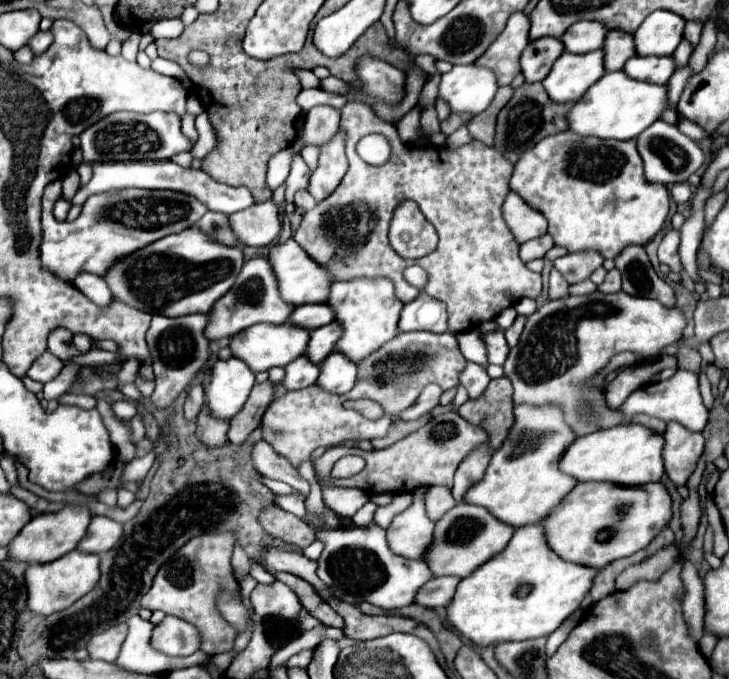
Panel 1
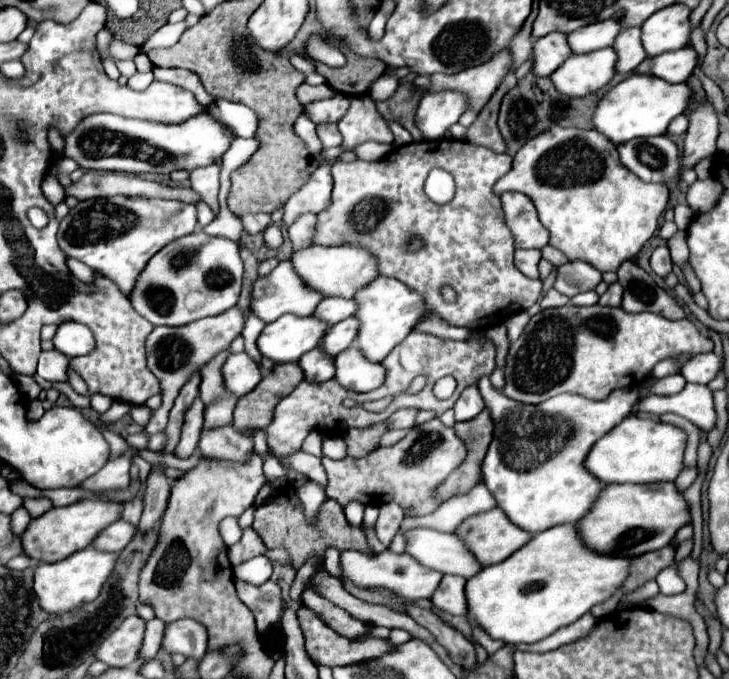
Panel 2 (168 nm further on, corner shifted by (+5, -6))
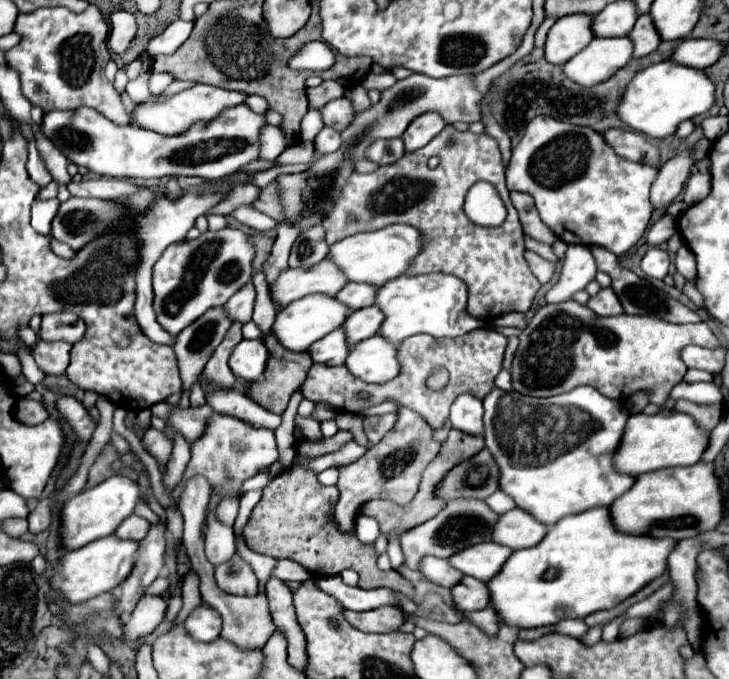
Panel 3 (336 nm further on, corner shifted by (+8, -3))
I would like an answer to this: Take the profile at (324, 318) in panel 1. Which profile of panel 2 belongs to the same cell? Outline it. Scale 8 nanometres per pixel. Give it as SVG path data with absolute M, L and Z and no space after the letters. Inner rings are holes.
M325 298L319 302L319 308L315 308L315 312L311 316L315 316L317 320L323 320L325 324L333 326L349 316L353 316L355 312L355 300L343 300L343 298Z

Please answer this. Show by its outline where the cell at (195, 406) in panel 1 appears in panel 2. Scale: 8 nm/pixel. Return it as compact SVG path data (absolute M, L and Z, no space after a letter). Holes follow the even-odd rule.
M195 398L191 408L185 412L185 422L181 428L181 440L175 448L175 456L189 458L197 450L201 426L203 426L203 402L199 398Z

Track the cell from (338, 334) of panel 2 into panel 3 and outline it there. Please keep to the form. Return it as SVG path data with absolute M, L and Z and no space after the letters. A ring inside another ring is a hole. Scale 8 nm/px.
M378 305L364 307L360 311L352 311L344 323L348 343L356 345L368 337L374 337L378 333L382 321L384 321L384 313L380 311Z

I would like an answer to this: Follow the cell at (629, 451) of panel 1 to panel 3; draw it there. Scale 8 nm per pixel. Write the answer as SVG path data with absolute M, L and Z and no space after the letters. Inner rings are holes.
M664 409L656 415L636 413L628 417L624 439L620 449L616 451L614 465L622 473L642 475L648 471L658 471L664 467L678 467L678 465L694 465L702 459L710 441L710 433L698 427L696 419L686 413L676 413L672 409Z

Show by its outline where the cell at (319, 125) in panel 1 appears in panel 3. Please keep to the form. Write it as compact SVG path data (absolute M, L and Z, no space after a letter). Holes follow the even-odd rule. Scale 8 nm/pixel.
M324 127L314 139L314 151L320 155L334 153L338 147L340 147L340 133L334 131L332 127Z

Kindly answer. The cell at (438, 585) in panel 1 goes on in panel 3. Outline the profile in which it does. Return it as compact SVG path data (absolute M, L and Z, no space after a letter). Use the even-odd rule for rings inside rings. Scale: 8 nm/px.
M464 577L456 587L452 587L452 599L460 611L478 611L490 605L490 589L484 581Z

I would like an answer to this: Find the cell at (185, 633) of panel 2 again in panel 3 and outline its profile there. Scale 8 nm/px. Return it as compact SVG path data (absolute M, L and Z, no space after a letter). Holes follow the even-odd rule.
M204 603L188 615L184 627L190 633L190 637L196 641L214 641L220 637L222 617L220 613L216 613L216 609Z

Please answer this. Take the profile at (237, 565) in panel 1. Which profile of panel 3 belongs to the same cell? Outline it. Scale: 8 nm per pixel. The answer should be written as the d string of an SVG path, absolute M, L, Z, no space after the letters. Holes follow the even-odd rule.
M228 495L220 505L218 505L218 519L224 523L224 525L234 525L234 519L236 519L236 513L238 513L238 503L240 503L240 497L238 495Z

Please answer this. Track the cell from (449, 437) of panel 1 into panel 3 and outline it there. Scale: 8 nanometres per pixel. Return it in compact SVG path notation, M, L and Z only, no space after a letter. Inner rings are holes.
M396 401L392 403L398 405L398 419L394 429L388 431L378 445L372 445L358 461L340 469L340 501L334 509L334 523L342 533L354 533L354 523L360 507L370 499L388 499L396 505L408 505L408 501L412 501L412 497L418 493L424 469L440 451L440 443L432 439L432 427L422 421L418 413L406 409Z

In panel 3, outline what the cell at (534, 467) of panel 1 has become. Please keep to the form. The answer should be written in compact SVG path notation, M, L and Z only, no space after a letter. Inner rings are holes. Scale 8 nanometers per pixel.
M582 385L570 393L548 399L494 389L488 393L488 397L484 397L484 409L484 439L500 467L500 489L508 493L520 509L532 513L546 525L554 525L558 519L574 513L610 505L636 481L634 475L620 473L614 467L614 453L620 447L624 425L630 413L624 403L608 401L608 397L600 395L594 387Z

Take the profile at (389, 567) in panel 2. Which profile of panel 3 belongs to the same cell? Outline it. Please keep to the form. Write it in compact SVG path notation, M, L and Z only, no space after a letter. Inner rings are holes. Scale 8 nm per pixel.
M424 557L420 561L420 571L432 583L436 583L440 587L448 587L448 589L458 585L464 577L464 573L454 569L448 559L438 559L438 557Z

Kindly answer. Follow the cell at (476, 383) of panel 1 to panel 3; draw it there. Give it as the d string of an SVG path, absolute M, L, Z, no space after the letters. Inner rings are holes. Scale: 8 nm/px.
M460 395L450 409L450 423L458 431L484 437L482 401L472 395Z

